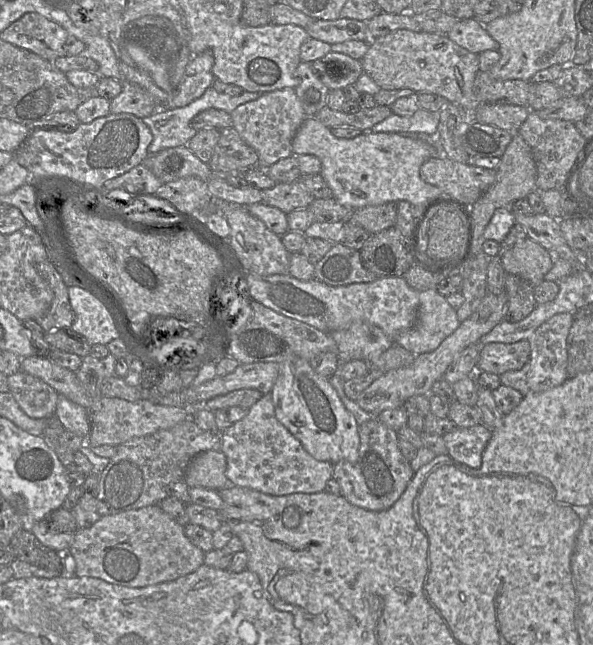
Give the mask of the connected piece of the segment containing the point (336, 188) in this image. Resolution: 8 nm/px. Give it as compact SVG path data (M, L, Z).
M306 117L292 140L292 154L318 157L322 165L320 175L331 188L333 198L347 207L358 209L403 200L424 209L444 199L458 202L421 179L422 164L439 155L439 151L434 142L415 137L412 133L362 133L354 138L337 138L331 128L318 119Z

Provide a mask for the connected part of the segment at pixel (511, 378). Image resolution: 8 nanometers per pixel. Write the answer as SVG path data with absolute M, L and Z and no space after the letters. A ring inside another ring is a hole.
M558 313L540 325L528 339L530 357L519 370L507 371L500 375L501 384L518 390L523 396L544 392L565 382L567 378L567 337L573 324L574 315Z

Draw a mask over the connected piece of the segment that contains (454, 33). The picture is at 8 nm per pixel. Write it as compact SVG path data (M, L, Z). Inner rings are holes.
M474 17L460 19L447 36L457 45L475 54L487 50L498 50L498 43L489 35L484 25Z

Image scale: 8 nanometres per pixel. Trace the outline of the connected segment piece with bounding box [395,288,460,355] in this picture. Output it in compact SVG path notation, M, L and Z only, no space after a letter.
M436 288L419 292L416 324L397 335L395 343L419 355L435 350L458 327L456 309Z

